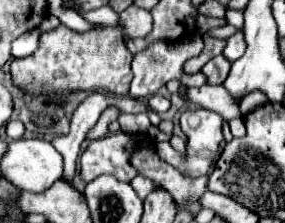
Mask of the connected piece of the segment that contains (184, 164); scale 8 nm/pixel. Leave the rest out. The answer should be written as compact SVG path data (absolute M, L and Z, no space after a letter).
M197 108L197 110L185 110L181 114L181 128L187 136L187 144L185 144L185 154L179 154L175 152L175 148L169 144L169 142L159 142L157 144L157 152L159 156L169 162L171 166L175 166L183 176L187 178L197 178L197 176L203 176L209 172L217 152L219 152L219 144L223 142L223 118L221 114L217 112L211 112L211 110L205 110L205 108Z

